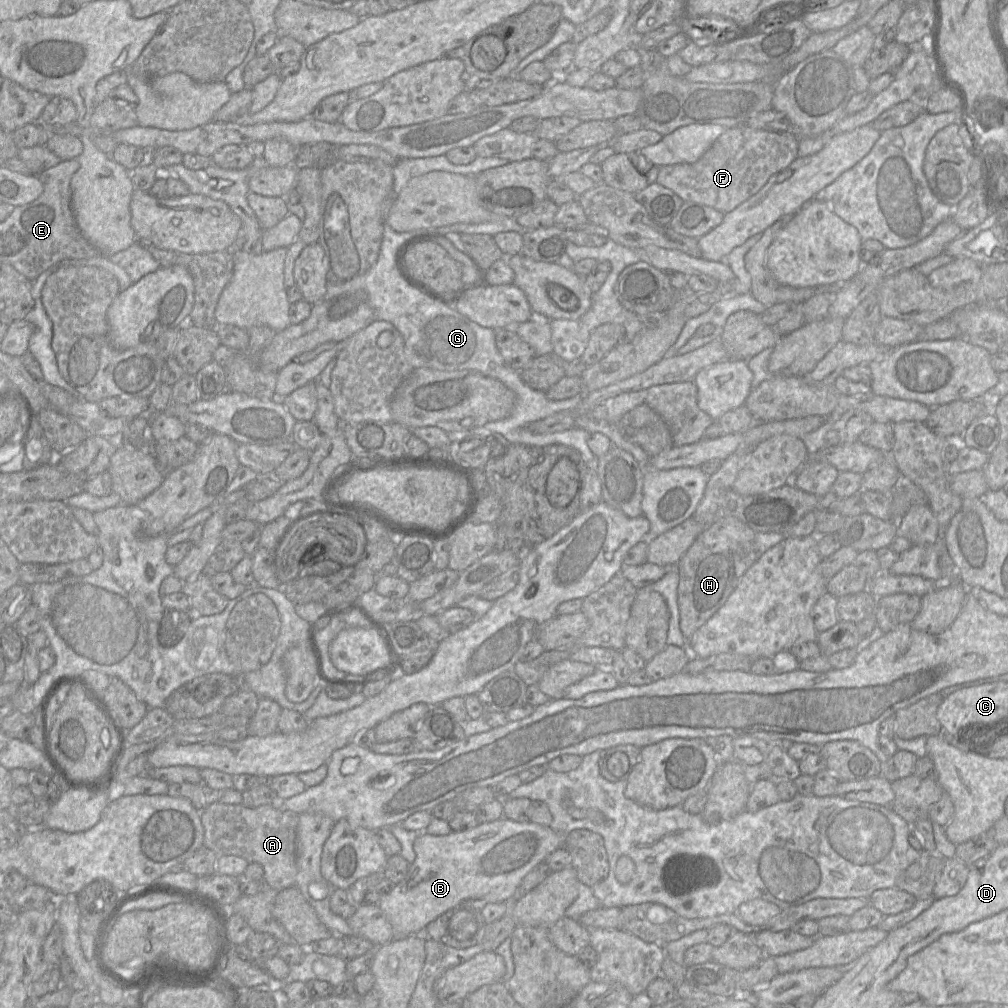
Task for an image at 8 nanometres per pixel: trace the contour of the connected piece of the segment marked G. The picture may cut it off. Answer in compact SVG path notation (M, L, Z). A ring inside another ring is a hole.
M503 217L496 222L479 224L456 223L433 229L419 229L408 232L396 232L387 222L384 222L383 237L376 263L363 275L343 283L334 284L327 281L324 298L333 298L346 292L364 290L368 294L369 303L374 312L374 320L384 320L393 324L404 339L405 356L413 368L432 368L444 371L474 370L485 376L501 381L516 394L516 402L510 416L505 419L486 423L485 430L499 433L510 443L521 443L530 446L546 446L562 444L578 450L588 467L597 471L598 458L588 447L588 434L598 432L611 440L612 444L630 454L642 466L649 466L650 456L638 445L628 442L620 434L616 424L607 420L596 420L591 415L581 415L575 420L574 427L554 433L535 434L526 428L534 421L542 420L557 412L571 410L582 400L584 394L579 394L564 400L551 400L546 392L529 387L521 378L520 371L506 365L496 346L496 331L471 321L460 314L454 307L447 307L434 301L415 289L402 275L398 263L398 255L403 245L416 235L435 233L474 233L488 234L492 237L500 232L515 231L523 234L525 231L515 218Z

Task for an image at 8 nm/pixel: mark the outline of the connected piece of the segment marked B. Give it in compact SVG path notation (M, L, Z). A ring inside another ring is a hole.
M505 817L477 824L475 827L447 835L431 835L422 832L413 843L415 860L410 863L403 880L378 901L377 905L391 924L394 938L423 935L426 926L450 909L472 907L481 911L488 903L510 902L523 877L559 847L565 835L554 832L550 826L530 821L516 822Z

